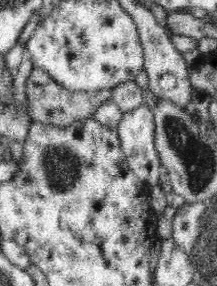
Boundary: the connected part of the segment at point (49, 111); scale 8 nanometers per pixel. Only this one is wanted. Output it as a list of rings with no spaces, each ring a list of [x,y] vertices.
[[[33,68],[27,77],[25,91],[27,104],[29,104],[29,115],[34,121],[46,123],[52,126],[68,126],[73,122],[84,119],[94,119],[97,107],[101,107],[104,101],[112,99],[113,89],[101,89],[97,92],[83,92],[81,90],[68,90],[59,85],[45,70]]]

